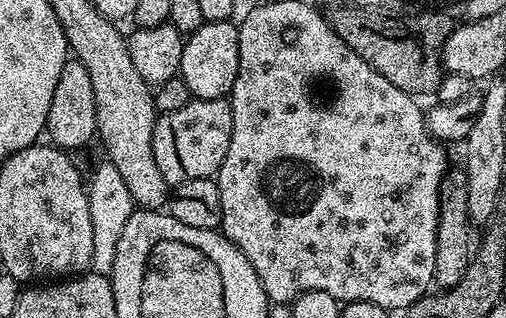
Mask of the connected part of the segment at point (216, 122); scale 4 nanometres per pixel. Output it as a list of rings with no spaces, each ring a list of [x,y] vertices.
[[[226,98],[192,100],[177,112],[168,112],[155,121],[152,136],[152,152],[160,168],[160,176],[171,187],[197,178],[214,178],[224,156],[228,156],[228,144],[232,140],[232,108]]]

